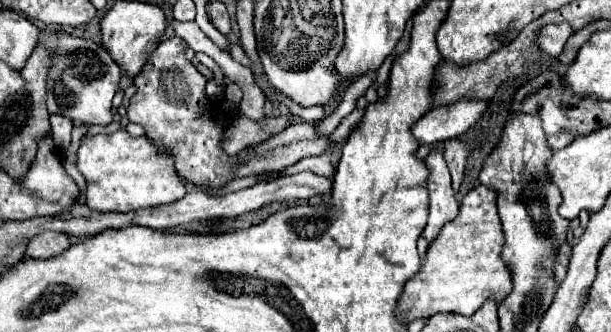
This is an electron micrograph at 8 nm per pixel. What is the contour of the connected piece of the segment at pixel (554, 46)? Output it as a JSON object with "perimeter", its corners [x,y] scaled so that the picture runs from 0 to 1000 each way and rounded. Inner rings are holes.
{"perimeter":[[[915,69],[915,75],[889,75],[879,93],[879,136],[882,148],[889,148],[895,166],[902,172],[915,172],[915,160],[921,154],[925,123],[931,117],[931,105],[938,99],[938,87],[928,69]]]}

